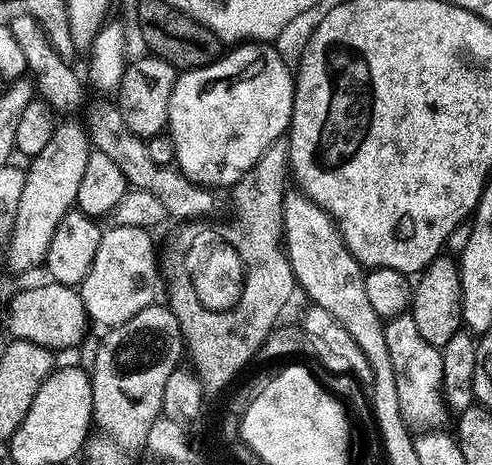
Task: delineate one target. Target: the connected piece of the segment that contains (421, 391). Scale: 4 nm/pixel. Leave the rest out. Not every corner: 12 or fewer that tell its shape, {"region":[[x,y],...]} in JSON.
{"region":[[411,315],[384,326],[398,403],[413,426],[450,416],[440,350]]}

